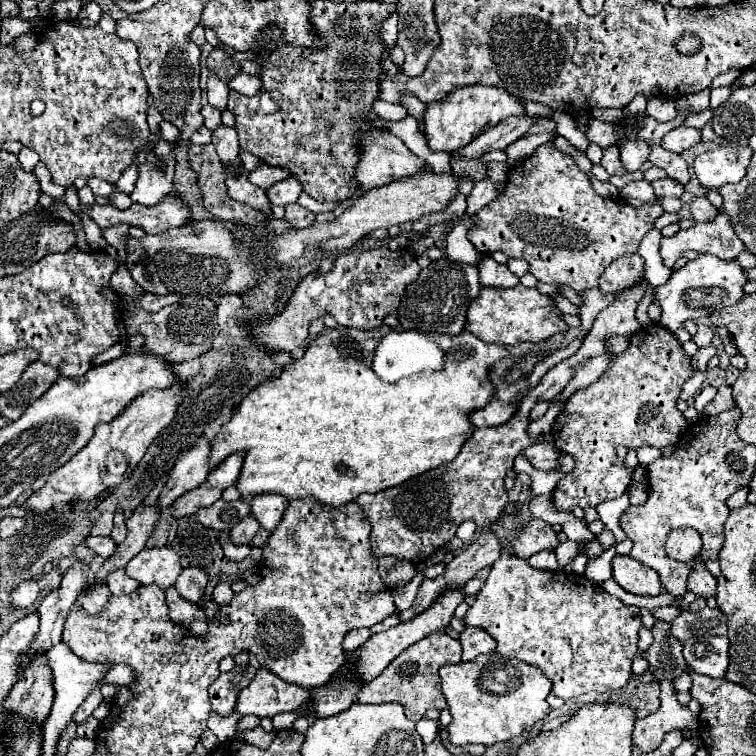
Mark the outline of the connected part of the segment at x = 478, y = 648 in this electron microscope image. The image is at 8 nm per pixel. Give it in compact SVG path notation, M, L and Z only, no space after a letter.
M466 626L460 634L458 640L462 644L462 660L474 660L478 654L486 654L486 652L494 652L496 648L496 640L492 636L488 636L486 630L476 628L476 626Z

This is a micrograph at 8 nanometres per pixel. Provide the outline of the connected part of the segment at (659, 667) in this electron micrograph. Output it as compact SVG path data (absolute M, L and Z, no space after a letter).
M656 620L652 626L654 642L646 650L646 658L650 664L648 672L654 674L654 678L658 682L662 682L662 680L674 682L678 676L686 674L686 662L682 656L682 642L678 642L670 634L670 628L672 628L672 622Z

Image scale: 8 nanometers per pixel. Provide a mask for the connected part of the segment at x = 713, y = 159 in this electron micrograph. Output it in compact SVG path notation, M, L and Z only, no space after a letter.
M716 148L700 154L694 160L694 172L702 186L720 188L730 182L740 182L746 174L746 166L750 162L752 150L744 148Z

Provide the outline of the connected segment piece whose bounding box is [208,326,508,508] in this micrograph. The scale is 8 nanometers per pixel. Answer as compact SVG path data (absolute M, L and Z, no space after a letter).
M344 326L316 336L300 360L290 360L278 376L262 382L242 398L240 408L234 408L232 418L220 428L216 438L212 438L208 456L210 468L214 470L234 452L246 450L240 480L236 482L242 496L280 494L288 500L308 496L324 506L338 508L352 502L362 492L380 492L444 462L452 462L462 442L474 430L466 414L486 406L494 392L488 382L488 368L508 354L506 348L486 344L466 330L458 336L440 336L440 348L444 350L442 372L414 374L412 378L390 384L382 382L376 372L372 372L372 358L382 336L384 330Z

